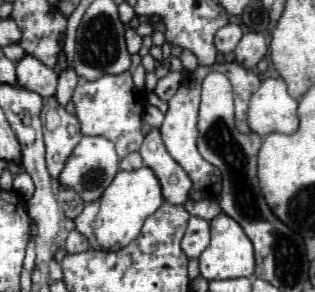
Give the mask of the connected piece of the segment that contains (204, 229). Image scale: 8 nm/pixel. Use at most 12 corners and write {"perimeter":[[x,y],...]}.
{"perimeter":[[191,217],[181,247],[199,257],[209,247],[209,223]]}

